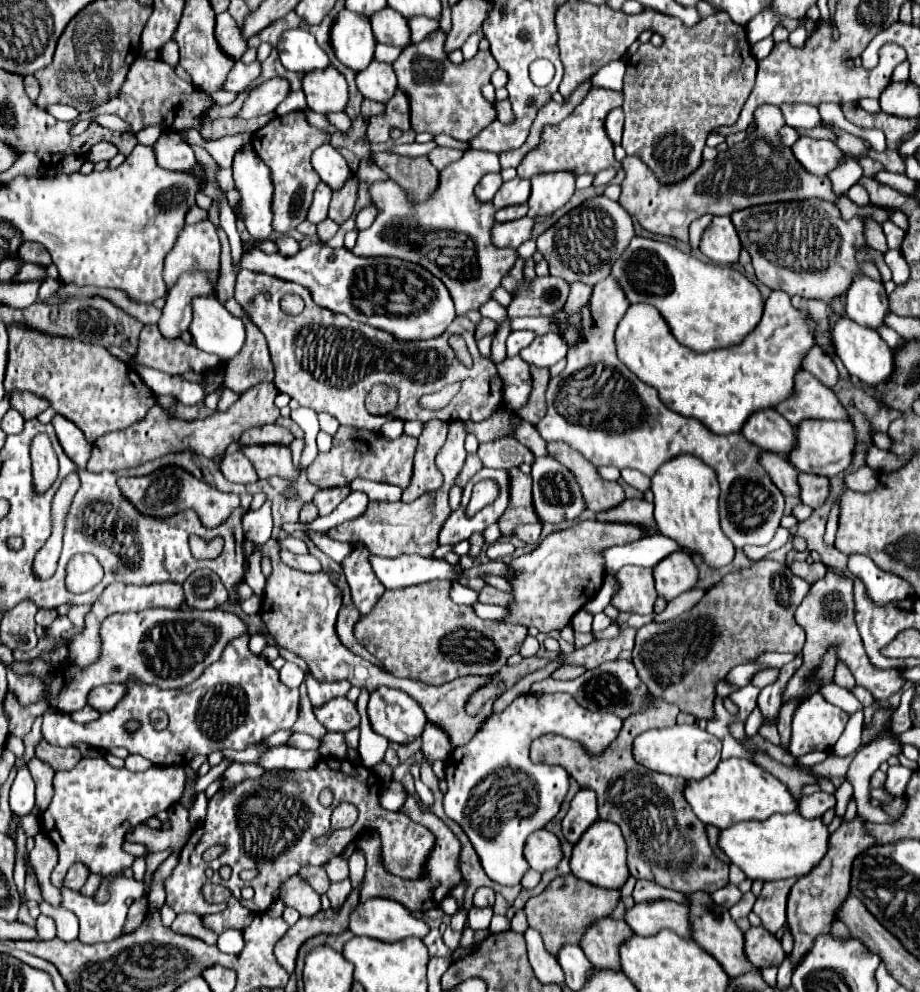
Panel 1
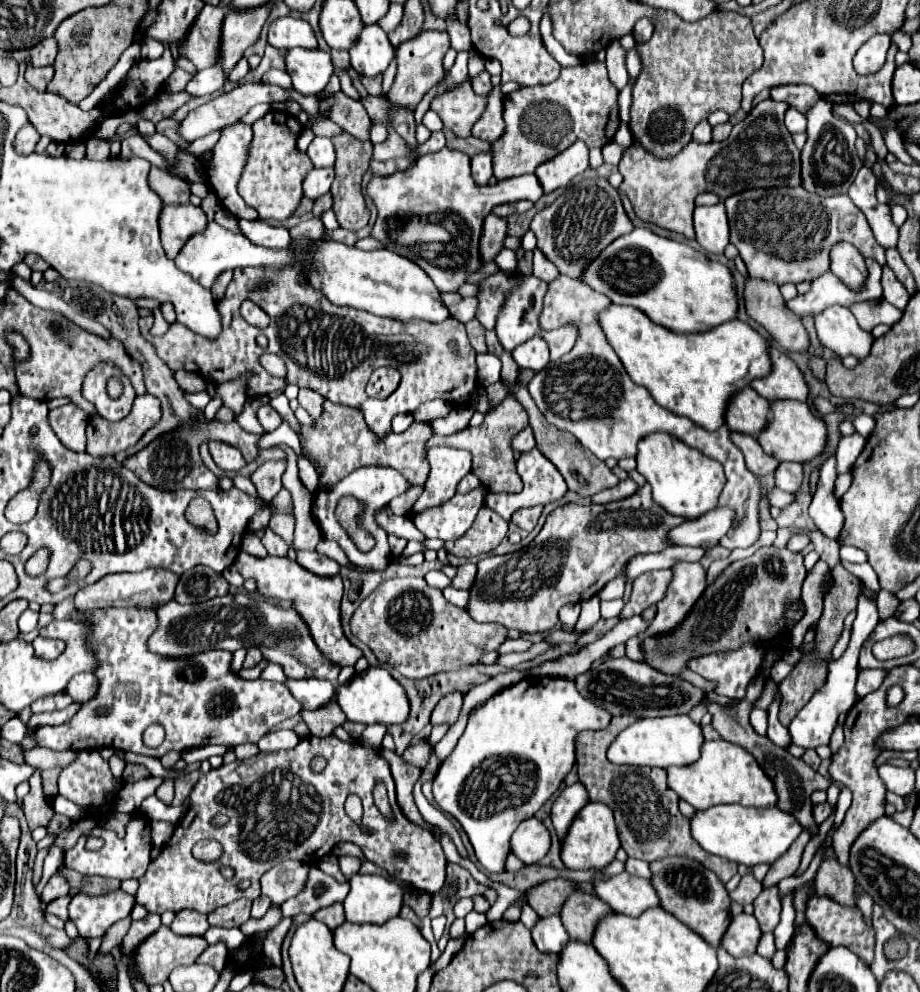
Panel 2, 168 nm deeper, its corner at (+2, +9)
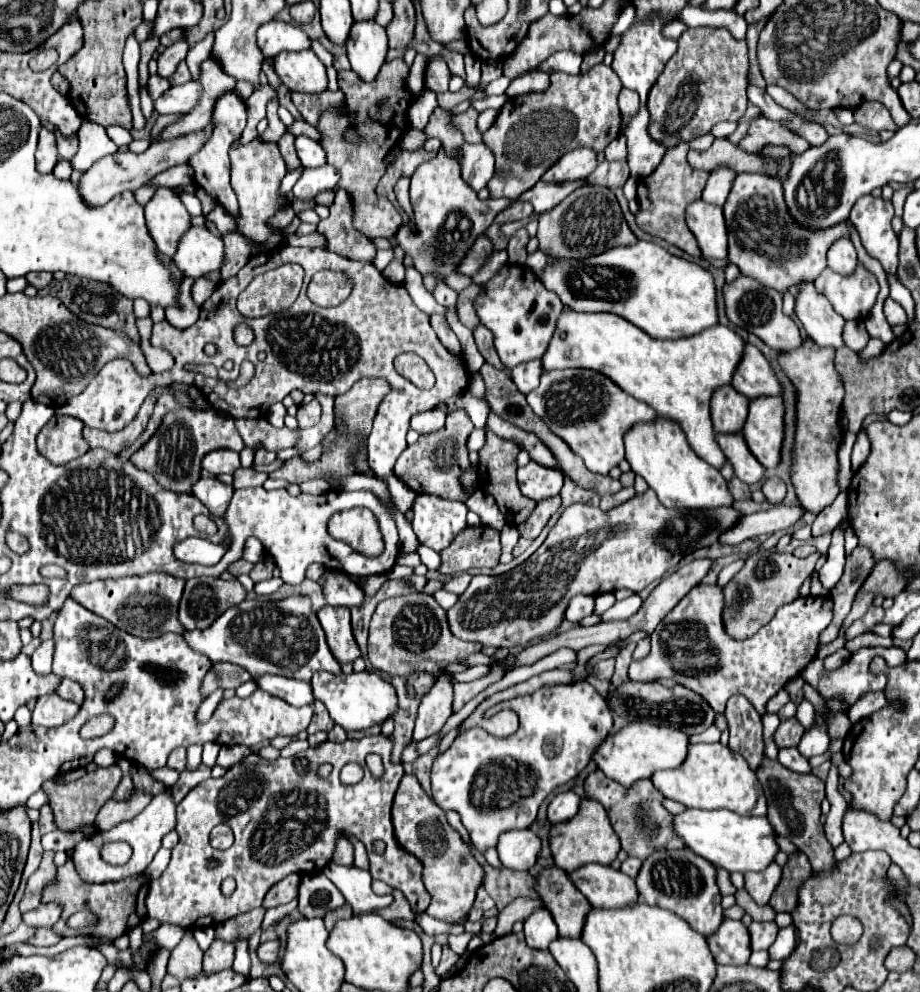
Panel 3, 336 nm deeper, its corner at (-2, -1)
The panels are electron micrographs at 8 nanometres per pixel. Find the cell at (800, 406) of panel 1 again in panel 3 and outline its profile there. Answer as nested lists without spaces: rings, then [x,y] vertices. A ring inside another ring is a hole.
[[[746,344],[744,358],[734,374],[732,386],[750,400],[760,396],[782,396],[784,392],[776,372],[772,370],[764,354],[752,344]]]

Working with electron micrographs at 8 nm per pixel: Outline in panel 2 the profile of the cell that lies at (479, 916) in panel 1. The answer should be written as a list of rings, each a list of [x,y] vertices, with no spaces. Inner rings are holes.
[[[472,910],[472,912],[466,916],[466,932],[472,934],[472,932],[476,932],[478,928],[482,928],[486,922],[488,922],[488,920],[486,920],[486,914],[478,914],[478,912]]]

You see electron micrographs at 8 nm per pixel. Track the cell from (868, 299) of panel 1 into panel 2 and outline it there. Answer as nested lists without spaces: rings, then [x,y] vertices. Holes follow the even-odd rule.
[[[838,242],[830,250],[830,270],[852,290],[860,290],[868,276],[862,254],[846,242]]]

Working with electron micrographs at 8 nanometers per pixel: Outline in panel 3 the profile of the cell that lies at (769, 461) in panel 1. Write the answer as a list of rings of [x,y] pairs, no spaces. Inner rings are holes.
[[[718,434],[716,442],[730,460],[730,464],[734,466],[736,476],[742,482],[756,484],[764,478],[766,468],[762,468],[760,462],[754,458],[754,454],[748,450],[742,434]]]

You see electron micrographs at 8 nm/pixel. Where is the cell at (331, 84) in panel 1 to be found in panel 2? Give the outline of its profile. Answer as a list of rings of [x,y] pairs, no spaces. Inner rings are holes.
[[[290,48],[284,62],[286,72],[292,78],[292,88],[300,94],[320,94],[326,88],[328,78],[334,74],[330,54],[320,48]]]

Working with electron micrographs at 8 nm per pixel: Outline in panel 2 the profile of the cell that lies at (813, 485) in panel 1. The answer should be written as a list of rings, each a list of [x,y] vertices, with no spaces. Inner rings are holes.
[[[794,462],[778,464],[778,468],[774,470],[774,482],[776,488],[784,492],[796,492],[802,482],[802,464],[794,464]]]

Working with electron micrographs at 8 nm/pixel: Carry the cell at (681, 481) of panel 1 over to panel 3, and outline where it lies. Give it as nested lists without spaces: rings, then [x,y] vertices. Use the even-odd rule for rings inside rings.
[[[656,418],[654,424],[638,424],[626,432],[624,444],[626,460],[630,462],[632,472],[640,474],[648,482],[648,486],[656,492],[658,500],[666,508],[714,510],[718,506],[730,506],[734,502],[722,474],[708,462],[702,462],[702,458],[698,458],[694,450],[690,450],[686,436],[682,434],[682,430],[678,430],[676,422]]]

